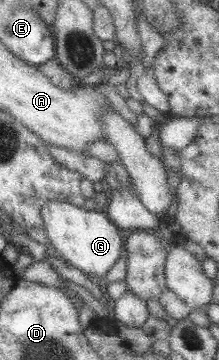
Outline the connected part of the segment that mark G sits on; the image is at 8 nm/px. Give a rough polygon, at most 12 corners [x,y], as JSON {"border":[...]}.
{"border":[[48,201],[56,255],[94,280],[124,255],[105,210]]}

